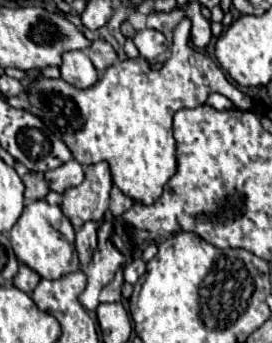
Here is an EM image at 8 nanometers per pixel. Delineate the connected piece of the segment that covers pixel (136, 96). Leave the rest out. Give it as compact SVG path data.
M183 19L173 29L171 55L159 69L153 69L143 57L123 59L107 67L89 89L75 89L61 79L47 79L41 71L27 71L23 79L29 113L39 117L49 129L59 129L63 143L81 165L107 161L113 183L137 203L155 203L167 179L175 173L175 139L171 129L175 111L203 105L209 93L225 95L237 109L255 108L254 101L227 81L211 57L189 47L189 29L189 19Z

